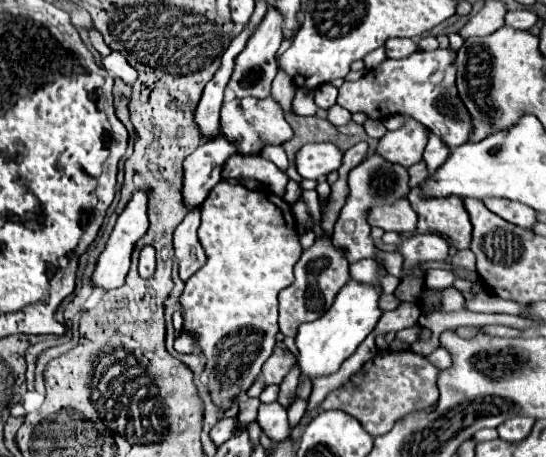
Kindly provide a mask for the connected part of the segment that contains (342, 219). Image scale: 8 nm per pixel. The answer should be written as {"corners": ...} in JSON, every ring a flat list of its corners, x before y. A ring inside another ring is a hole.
{"corners":[[363,160,359,166,355,166,349,176,347,176,347,184,349,184,349,196,345,206,341,208,339,220,335,222,335,230,333,230,333,246,343,250,345,258,349,264,359,262,363,258,381,258,386,270,402,279,401,266,403,265,403,257,399,252,382,251,371,240,371,226,367,222,369,216,369,208,379,206,379,204,393,204,397,200,407,198,409,194,409,172,407,168,403,168,401,164,393,164,389,160]]}

